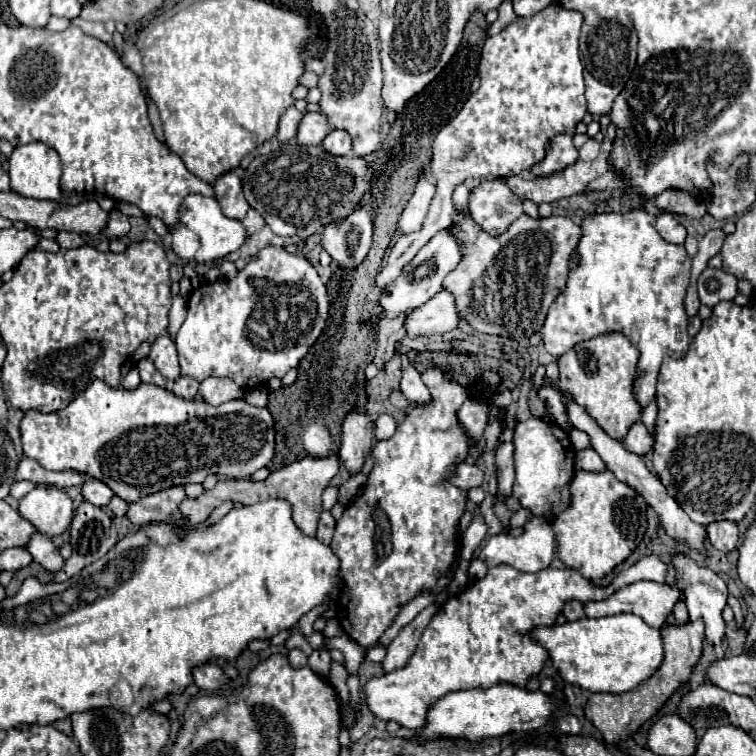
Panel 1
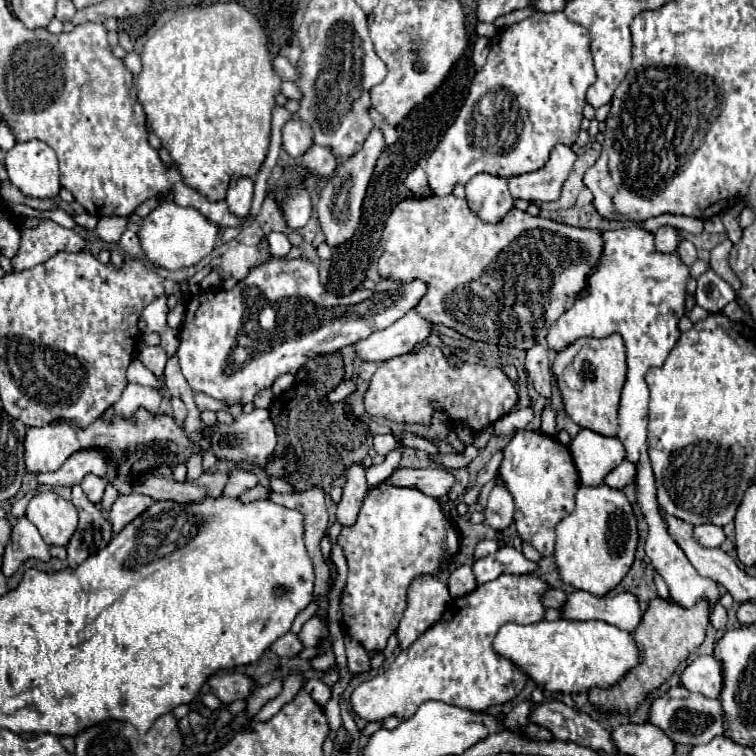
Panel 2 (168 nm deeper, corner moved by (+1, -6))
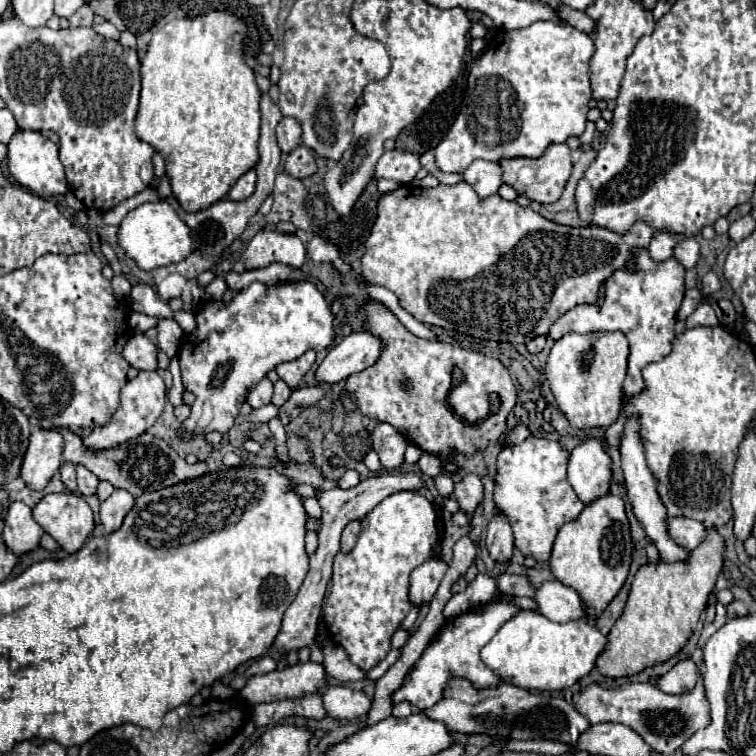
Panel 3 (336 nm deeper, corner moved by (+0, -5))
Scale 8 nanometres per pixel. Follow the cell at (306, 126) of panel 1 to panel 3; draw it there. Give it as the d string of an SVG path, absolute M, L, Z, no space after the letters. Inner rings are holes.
M281 118L277 124L277 146L283 154L289 154L301 142L301 126L295 118Z

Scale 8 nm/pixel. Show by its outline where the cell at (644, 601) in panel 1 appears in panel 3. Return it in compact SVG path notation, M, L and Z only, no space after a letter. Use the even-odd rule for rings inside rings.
M547 580L535 590L537 610L553 622L569 622L585 618L583 602L573 588L563 586L559 580Z

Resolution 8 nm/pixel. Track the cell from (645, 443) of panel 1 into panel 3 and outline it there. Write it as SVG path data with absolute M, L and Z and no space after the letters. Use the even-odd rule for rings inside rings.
M585 440L571 452L567 476L583 504L589 504L609 492L611 460L599 440Z

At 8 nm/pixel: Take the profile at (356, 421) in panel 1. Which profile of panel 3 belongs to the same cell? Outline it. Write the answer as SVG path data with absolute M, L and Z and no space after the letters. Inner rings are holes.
M349 522L349 524L345 526L343 536L341 536L341 552L349 552L349 550L355 546L357 536L359 536L359 530L361 530L359 522Z

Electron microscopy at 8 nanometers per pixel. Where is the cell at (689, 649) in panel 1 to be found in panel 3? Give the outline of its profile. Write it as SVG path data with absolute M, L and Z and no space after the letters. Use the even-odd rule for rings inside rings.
M707 528L705 540L689 552L687 560L657 560L655 564L647 562L641 566L631 584L623 614L607 634L605 654L597 658L599 672L611 678L631 676L675 656L687 644L699 614L707 608L707 596L715 588L717 574L723 570L723 550L723 536L715 528Z

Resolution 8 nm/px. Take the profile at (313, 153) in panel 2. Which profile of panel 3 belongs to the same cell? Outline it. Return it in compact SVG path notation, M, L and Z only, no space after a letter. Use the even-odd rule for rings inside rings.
M297 146L293 148L289 154L287 154L287 160L285 160L285 172L293 178L307 178L311 176L313 172L317 170L317 164L315 164L315 156L313 152L307 148L307 146Z

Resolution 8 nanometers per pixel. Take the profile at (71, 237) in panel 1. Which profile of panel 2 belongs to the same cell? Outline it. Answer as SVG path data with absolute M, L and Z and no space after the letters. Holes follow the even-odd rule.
M42 221L36 229L22 229L22 243L18 255L12 259L14 271L30 269L38 263L44 263L60 251L82 251L84 239L70 229L60 227L54 221Z

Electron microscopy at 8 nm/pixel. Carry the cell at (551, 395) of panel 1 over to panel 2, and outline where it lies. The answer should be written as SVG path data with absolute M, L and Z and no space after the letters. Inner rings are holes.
M536 343L532 349L528 349L524 363L526 363L526 371L528 371L530 379L534 381L534 389L542 397L550 399L552 397L552 393L550 393L552 373L550 373L550 363L548 363L548 349Z

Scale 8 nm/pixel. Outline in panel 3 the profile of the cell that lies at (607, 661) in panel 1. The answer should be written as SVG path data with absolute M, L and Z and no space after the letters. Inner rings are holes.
M519 610L499 632L481 648L481 660L501 682L525 690L565 690L591 672L597 656L603 652L607 638L587 620L565 624L551 622L539 612Z

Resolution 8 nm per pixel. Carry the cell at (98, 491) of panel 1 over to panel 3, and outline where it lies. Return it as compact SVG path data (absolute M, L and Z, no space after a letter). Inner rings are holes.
M77 464L77 488L79 488L79 492L83 496L91 496L91 494L95 494L97 484L99 484L99 478L93 472L89 472L85 466Z

